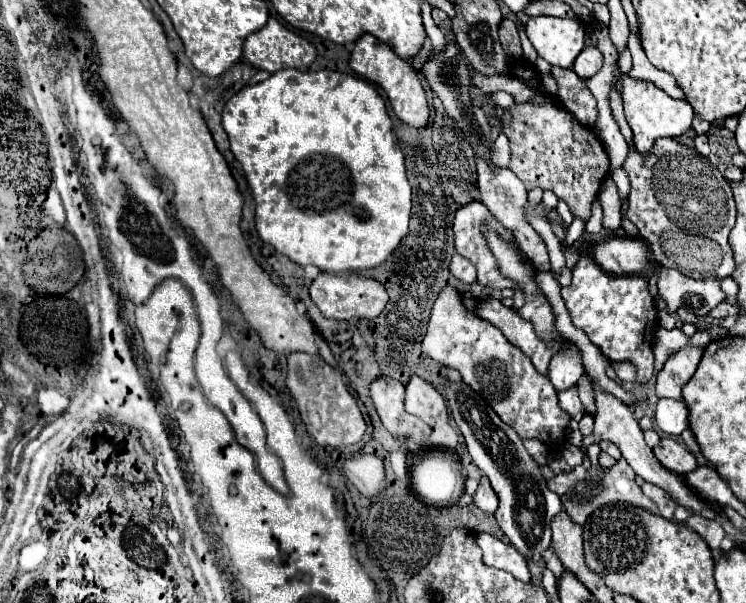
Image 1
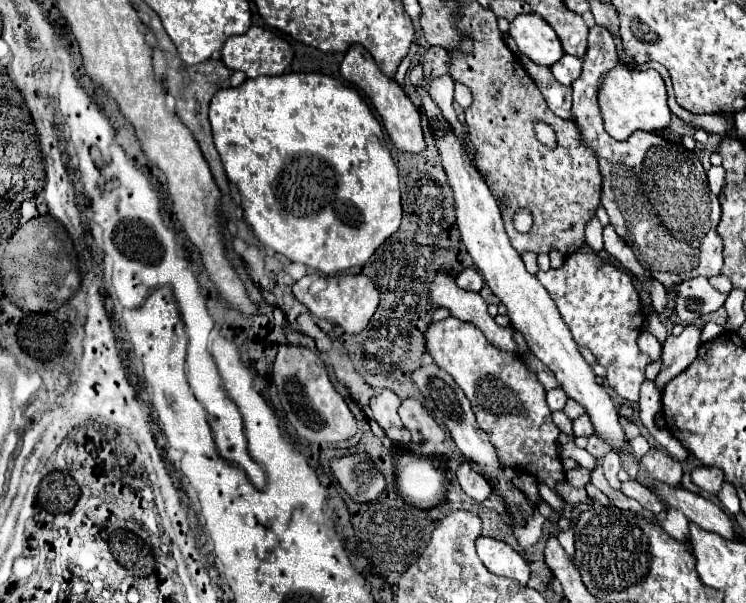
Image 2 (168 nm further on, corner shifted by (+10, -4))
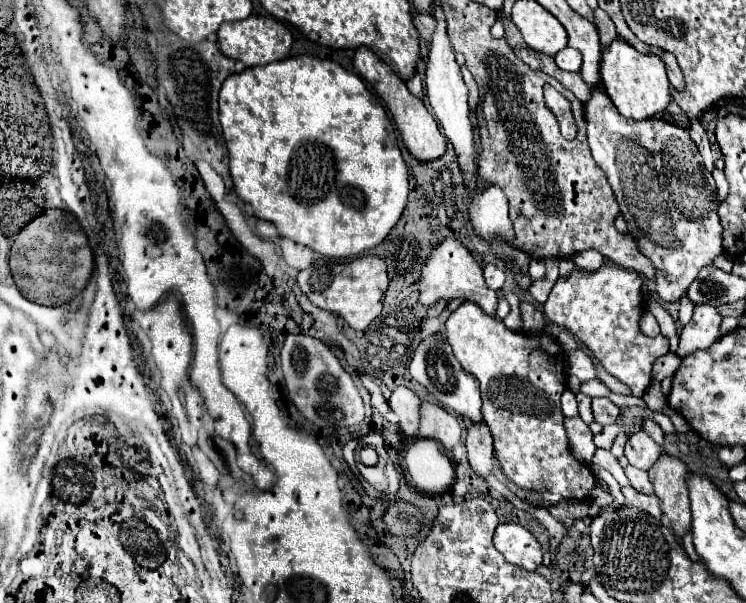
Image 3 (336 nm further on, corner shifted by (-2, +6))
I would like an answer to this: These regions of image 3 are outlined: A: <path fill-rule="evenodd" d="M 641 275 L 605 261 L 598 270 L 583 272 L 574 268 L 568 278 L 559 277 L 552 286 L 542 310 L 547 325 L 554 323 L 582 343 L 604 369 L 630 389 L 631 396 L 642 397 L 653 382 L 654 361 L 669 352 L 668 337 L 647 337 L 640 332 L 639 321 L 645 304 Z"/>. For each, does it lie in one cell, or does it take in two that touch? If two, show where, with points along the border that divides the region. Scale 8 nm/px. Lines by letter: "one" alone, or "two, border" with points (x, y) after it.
A: one

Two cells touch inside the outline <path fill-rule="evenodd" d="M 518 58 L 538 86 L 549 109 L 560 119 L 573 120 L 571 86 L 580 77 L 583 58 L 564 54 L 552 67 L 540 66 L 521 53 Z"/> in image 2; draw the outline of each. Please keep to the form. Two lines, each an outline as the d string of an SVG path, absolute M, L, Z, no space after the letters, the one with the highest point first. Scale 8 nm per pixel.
M521 53L518 54L518 58L530 78L533 79L533 83L538 86L549 109L560 119L573 120L571 86L558 82L549 67L540 66Z
M564 54L557 63L549 67L554 78L563 85L572 86L572 83L580 77L583 65L583 58L574 55Z

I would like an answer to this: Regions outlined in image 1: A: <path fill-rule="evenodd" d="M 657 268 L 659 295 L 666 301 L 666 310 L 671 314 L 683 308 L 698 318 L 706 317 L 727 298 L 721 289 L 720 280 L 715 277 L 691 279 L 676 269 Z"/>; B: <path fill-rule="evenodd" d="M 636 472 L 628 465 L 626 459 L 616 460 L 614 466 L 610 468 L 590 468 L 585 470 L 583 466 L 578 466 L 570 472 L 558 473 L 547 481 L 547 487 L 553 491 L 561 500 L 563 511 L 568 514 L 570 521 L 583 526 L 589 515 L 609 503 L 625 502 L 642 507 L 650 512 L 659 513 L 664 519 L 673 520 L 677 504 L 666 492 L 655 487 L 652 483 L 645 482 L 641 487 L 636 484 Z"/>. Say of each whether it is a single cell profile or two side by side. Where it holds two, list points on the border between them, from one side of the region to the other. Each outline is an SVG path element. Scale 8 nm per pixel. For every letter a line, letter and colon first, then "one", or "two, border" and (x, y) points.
A: one
B: two, border (641, 487), (641, 490), (655, 505), (656, 511)

